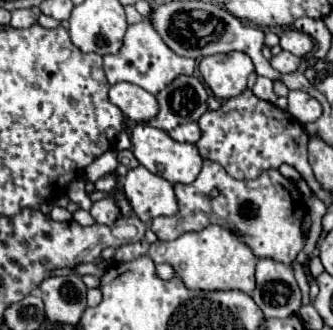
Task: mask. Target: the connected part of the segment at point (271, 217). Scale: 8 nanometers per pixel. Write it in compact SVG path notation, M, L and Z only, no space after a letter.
M205 159L201 173L193 183L175 183L173 187L179 211L173 217L157 217L151 221L151 231L161 241L177 239L185 231L201 231L203 227L217 223L243 239L257 259L267 257L291 265L303 249L305 235L301 223L305 217L305 205L295 183L285 179L277 169L269 169L253 181L241 181L229 177L219 163Z

